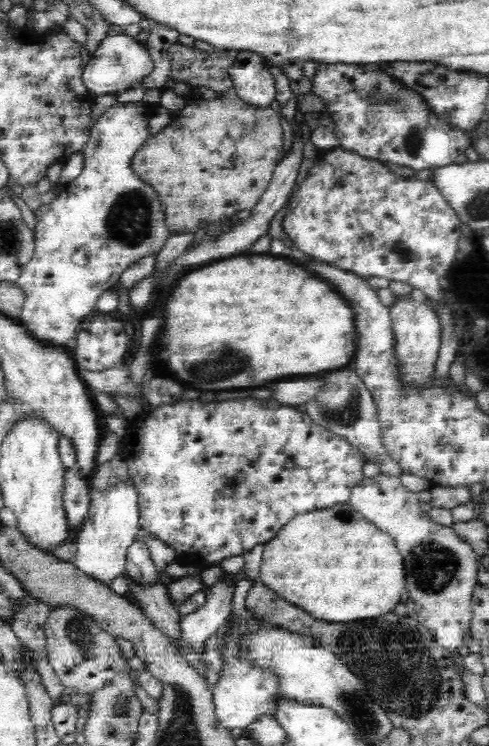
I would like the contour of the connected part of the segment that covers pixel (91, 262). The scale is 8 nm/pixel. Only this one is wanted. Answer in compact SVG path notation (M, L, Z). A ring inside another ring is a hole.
M142 101L132 102L128 104L121 104L119 102L110 106L97 120L96 124L90 128L83 147L81 148L84 155L84 168L80 175L75 178L70 184L63 186L61 192L49 204L43 204L35 210L35 237L37 240L36 252L34 258L30 260L29 264L22 270L21 278L17 283L27 295L26 307L22 310L21 316L18 320L28 327L41 340L49 342L50 344L69 347L76 339L76 334L80 330L82 320L96 308L98 298L107 291L112 291L112 288L118 284L120 277L125 268L136 260L140 260L143 256L152 253L158 253L161 246L166 242L170 236L171 231L166 225L166 203L160 200L160 193L154 185L146 182L136 171L133 169L133 158L138 154L138 151L148 140L152 134L150 128L150 118L154 114L153 106L147 106Z

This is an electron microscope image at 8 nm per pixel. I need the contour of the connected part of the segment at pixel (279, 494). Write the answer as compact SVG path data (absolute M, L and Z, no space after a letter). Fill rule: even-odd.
M251 396L244 399L210 401L200 403L196 400L178 400L173 404L152 406L151 411L143 412L129 423L129 430L124 434L121 457L126 460L128 474L138 483L141 519L139 528L150 538L161 540L176 554L175 563L194 566L200 570L219 563L229 557L244 556L251 548L265 545L276 533L286 526L295 516L313 510L344 506L354 488L364 480L364 466L367 462L365 453L343 438L324 428L313 424L299 407L282 406L268 398L256 399Z

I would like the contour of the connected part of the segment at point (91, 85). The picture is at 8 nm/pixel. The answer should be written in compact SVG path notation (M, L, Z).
M112 28L98 41L94 52L90 54L90 59L83 67L80 81L93 97L97 97L126 90L126 88L134 88L151 71L152 60L150 60L144 45L135 37L126 35L124 30Z

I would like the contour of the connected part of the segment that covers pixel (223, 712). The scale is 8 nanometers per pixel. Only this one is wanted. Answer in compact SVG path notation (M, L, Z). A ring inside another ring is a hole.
M229 630L225 635L224 650L224 667L220 673L220 682L213 691L213 707L215 712L215 721L217 727L226 730L234 728L245 729L252 724L259 716L266 714L270 707L272 696L276 694L277 688L273 676L263 675L261 672L252 670L246 664L238 662L234 657L233 650L229 650Z

